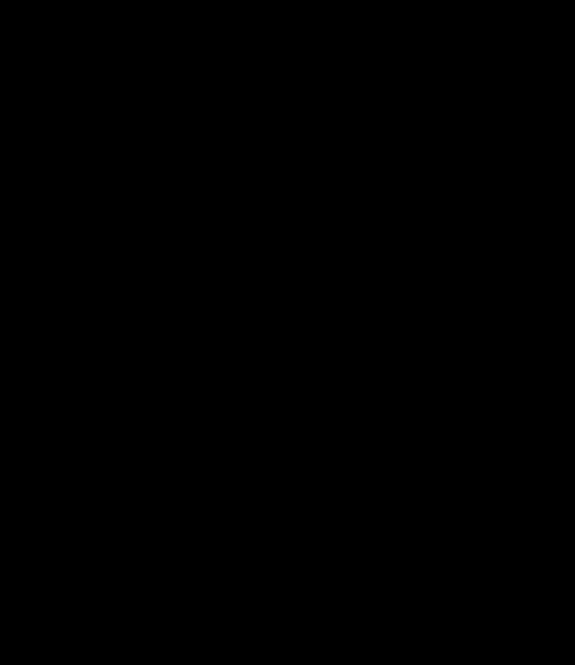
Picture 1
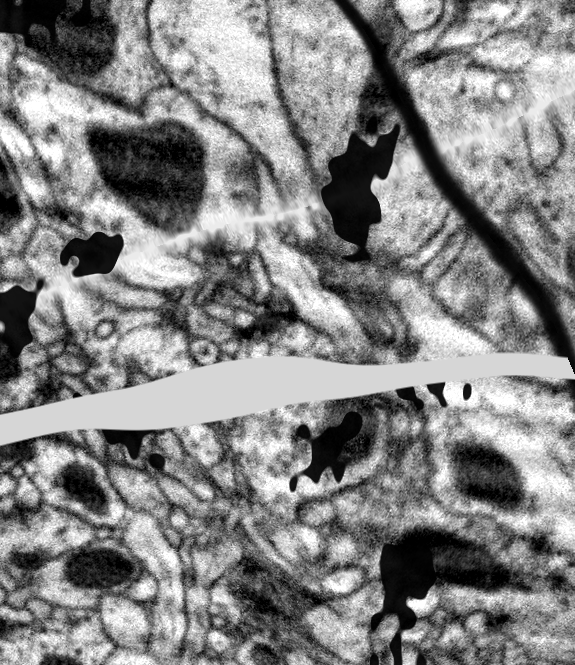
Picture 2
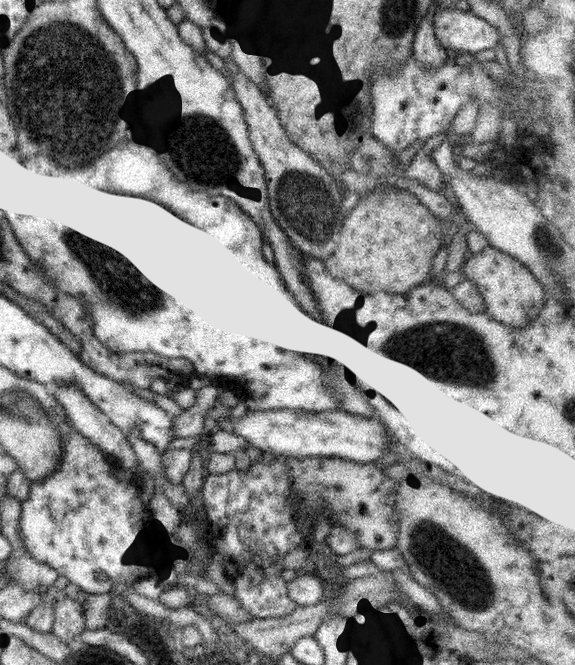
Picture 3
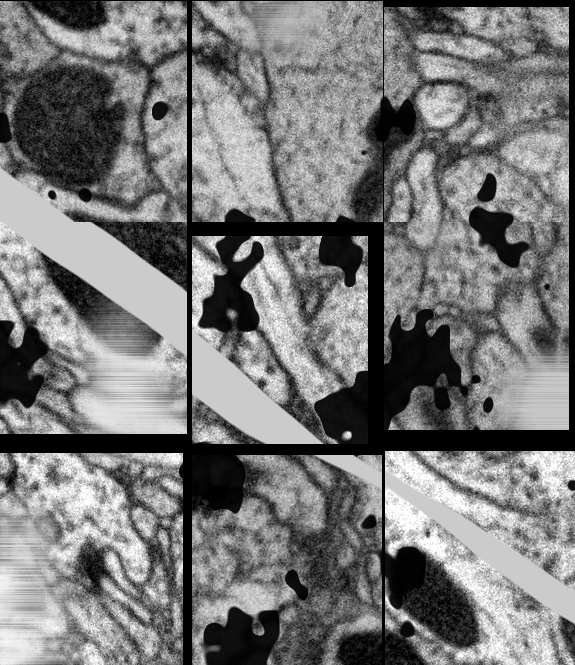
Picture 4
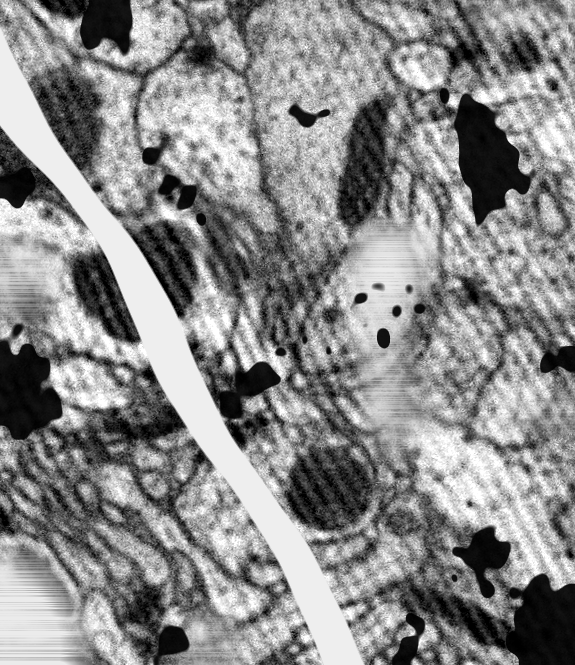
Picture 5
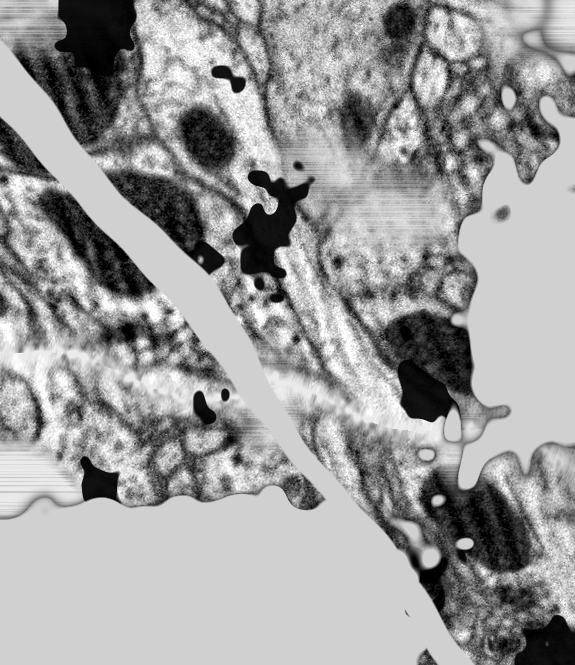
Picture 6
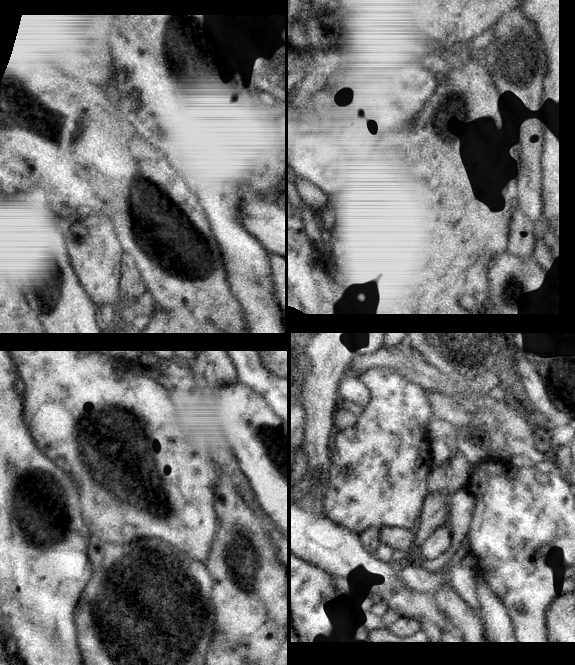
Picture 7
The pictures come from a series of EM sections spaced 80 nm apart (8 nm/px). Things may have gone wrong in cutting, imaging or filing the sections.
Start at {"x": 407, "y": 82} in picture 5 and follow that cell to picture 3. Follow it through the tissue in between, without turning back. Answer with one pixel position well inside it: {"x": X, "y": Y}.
{"x": 460, "y": 31}

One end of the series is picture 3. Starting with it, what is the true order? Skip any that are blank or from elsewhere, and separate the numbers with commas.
3, 7, 6, 4, 2, 5

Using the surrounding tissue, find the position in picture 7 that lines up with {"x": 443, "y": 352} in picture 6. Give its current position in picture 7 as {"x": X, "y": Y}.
{"x": 163, "y": 229}

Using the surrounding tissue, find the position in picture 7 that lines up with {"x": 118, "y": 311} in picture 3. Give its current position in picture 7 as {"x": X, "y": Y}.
{"x": 137, "y": 425}

